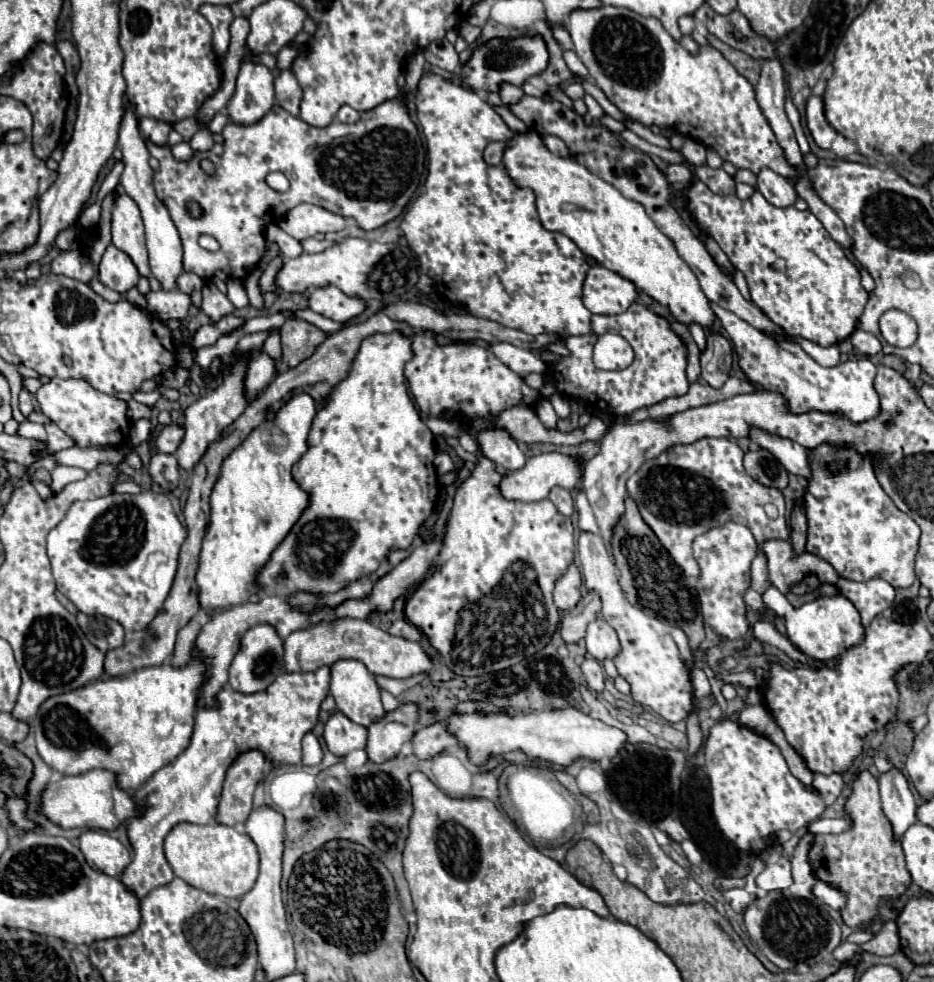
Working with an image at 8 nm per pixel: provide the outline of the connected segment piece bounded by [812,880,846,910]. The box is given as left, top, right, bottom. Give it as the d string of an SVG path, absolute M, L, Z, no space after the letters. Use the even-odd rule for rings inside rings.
M816 882L816 886L814 886L814 896L816 898L820 898L820 900L824 900L830 908L834 908L834 910L842 910L844 908L844 904L846 904L846 896L836 888L836 886L830 886L830 884L826 884L826 882Z

